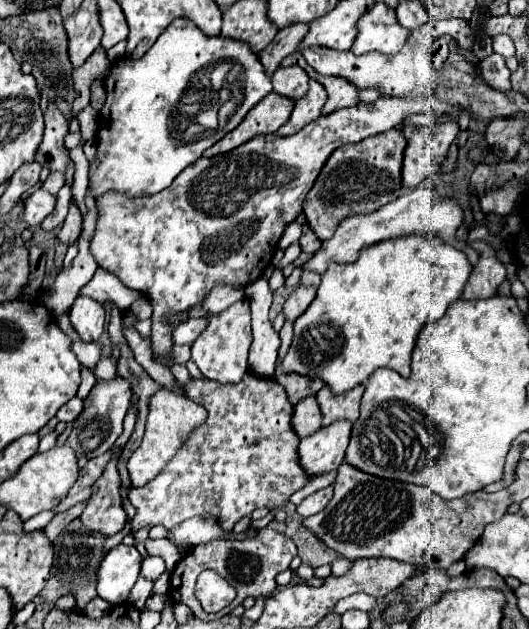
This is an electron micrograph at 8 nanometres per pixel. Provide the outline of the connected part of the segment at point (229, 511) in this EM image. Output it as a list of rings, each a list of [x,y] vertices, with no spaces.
[[[245,373],[245,377],[235,385],[221,385],[209,379],[191,379],[189,383],[179,383],[179,387],[189,399],[205,407],[207,419],[195,429],[195,433],[189,435],[189,439],[185,439],[179,453],[171,457],[171,461],[153,481],[129,491],[129,501],[137,509],[137,515],[131,521],[133,529],[153,525],[171,529],[189,517],[201,515],[205,519],[217,519],[225,531],[231,531],[239,519],[249,517],[257,507],[277,509],[287,503],[297,489],[309,483],[309,477],[301,469],[297,457],[299,437],[291,429],[293,405],[287,401],[285,389],[275,379]]]

